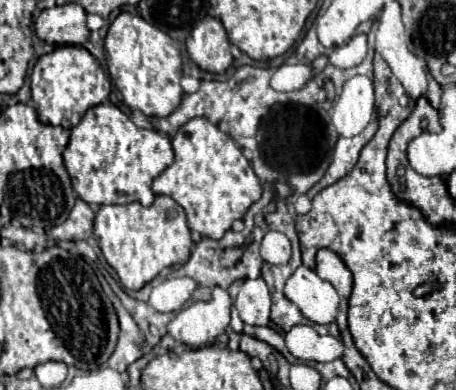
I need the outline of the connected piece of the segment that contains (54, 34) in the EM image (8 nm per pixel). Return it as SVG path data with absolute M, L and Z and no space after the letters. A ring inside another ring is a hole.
M78 3L44 9L34 23L36 35L50 45L84 45L90 37L86 11Z

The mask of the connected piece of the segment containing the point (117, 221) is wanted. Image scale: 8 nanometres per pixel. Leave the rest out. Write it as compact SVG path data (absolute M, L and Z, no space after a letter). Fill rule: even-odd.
M158 195L150 207L142 207L140 203L102 205L96 213L96 219L94 219L94 239L98 241L108 265L118 273L120 283L128 291L142 289L146 283L150 283L156 275L159 275L166 268L184 265L192 251L192 239L190 239L190 229L186 225L184 209L168 195Z

